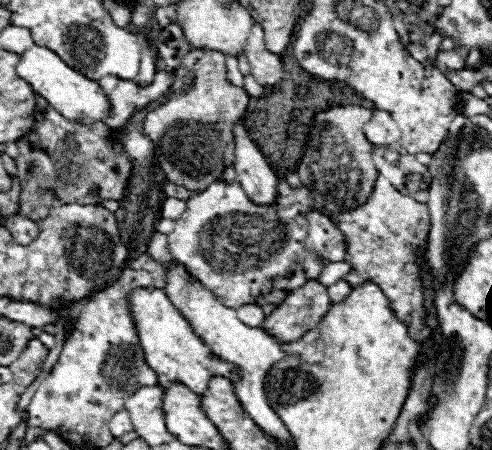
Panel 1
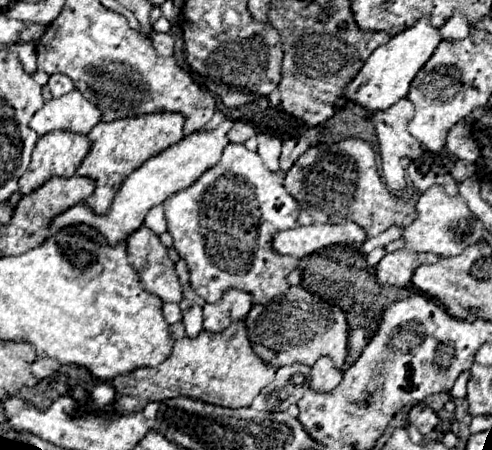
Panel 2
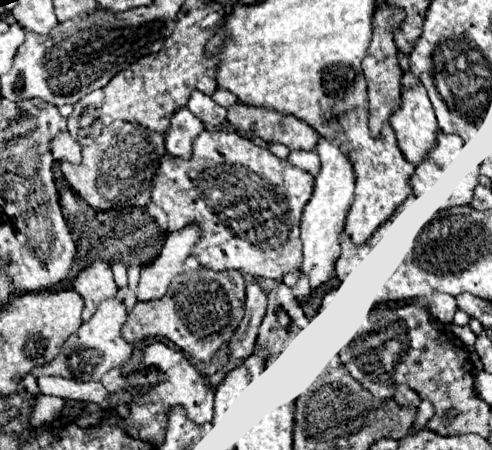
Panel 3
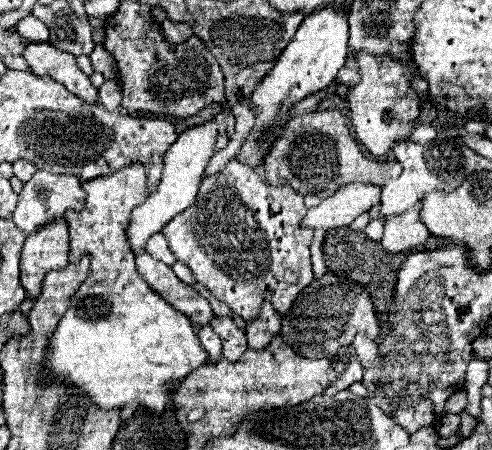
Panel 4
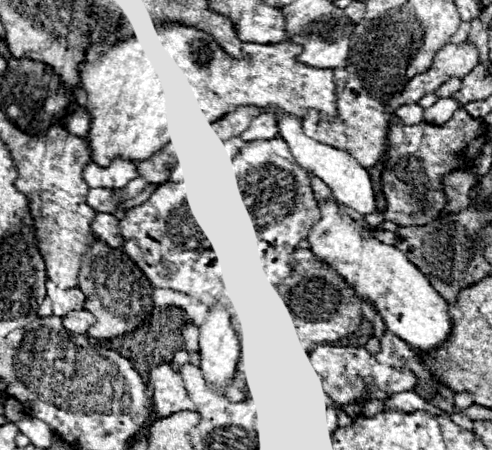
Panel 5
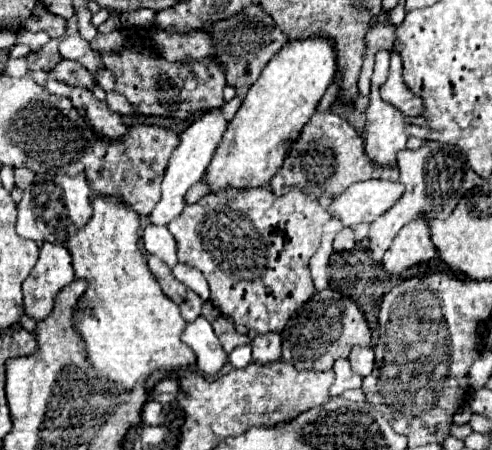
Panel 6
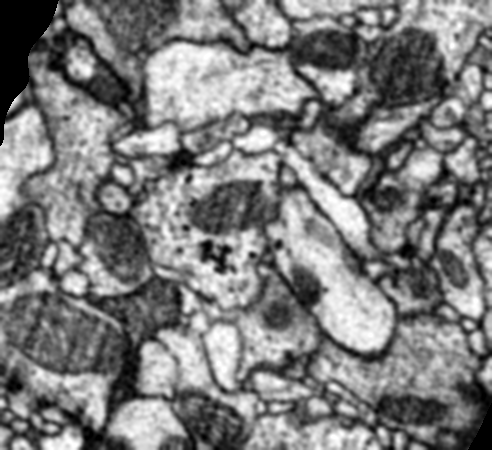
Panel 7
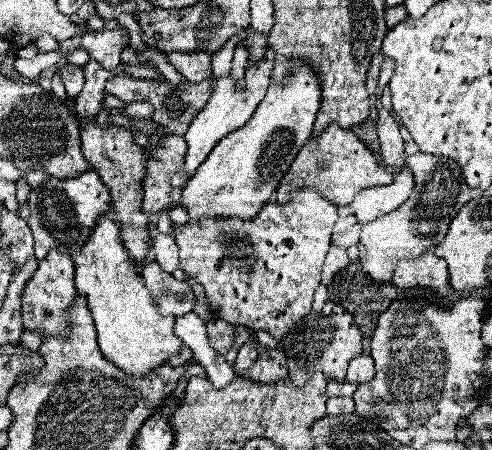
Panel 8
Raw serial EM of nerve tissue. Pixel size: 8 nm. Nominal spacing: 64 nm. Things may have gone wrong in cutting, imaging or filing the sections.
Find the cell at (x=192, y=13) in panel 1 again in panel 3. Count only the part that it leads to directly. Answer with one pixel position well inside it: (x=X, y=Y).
(x=84, y=355)

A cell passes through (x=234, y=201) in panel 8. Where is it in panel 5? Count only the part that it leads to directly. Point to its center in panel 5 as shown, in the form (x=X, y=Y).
(x=379, y=275)

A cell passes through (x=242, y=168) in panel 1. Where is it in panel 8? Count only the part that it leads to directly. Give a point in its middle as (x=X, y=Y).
(x=370, y=205)

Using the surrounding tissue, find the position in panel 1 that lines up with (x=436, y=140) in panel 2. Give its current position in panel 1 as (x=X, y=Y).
(x=142, y=45)

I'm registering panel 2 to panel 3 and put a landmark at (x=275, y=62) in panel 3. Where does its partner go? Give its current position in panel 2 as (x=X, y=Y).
(x=109, y=306)

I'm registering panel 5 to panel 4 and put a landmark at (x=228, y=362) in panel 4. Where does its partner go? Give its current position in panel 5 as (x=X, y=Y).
(x=91, y=190)

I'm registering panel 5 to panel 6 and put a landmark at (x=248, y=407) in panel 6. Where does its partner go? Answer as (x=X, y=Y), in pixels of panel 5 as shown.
(x=44, y=201)

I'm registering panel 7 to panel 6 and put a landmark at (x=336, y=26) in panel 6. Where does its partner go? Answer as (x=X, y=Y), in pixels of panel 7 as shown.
(x=400, y=380)

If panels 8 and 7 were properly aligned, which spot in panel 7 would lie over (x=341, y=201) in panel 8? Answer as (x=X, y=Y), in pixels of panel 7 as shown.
(x=234, y=322)

